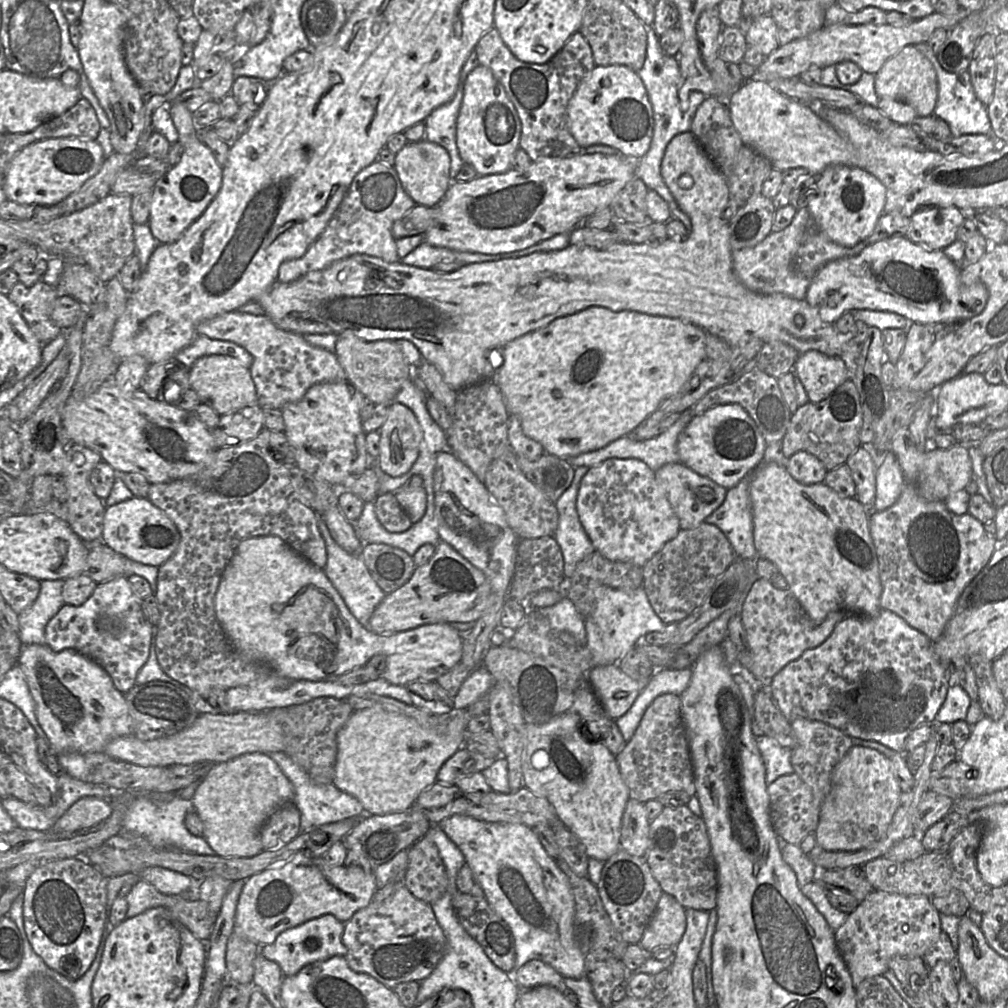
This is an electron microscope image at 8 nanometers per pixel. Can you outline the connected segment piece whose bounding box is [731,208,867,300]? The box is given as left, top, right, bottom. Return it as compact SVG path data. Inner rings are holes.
M801 208L791 224L778 232L771 232L754 247L732 250L734 272L750 291L759 294L783 294L803 300L816 273L828 262L858 255L866 248L866 240L853 247L832 241L820 228L807 208Z

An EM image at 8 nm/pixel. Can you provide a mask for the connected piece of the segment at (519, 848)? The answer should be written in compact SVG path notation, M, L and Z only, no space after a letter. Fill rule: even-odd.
M453 815L437 825L463 853L465 863L471 868L491 908L510 926L516 949L512 971L529 960L538 959L552 966L563 977L586 977L586 955L581 952L574 937L575 899L570 882L532 829L523 824L485 822L464 815Z

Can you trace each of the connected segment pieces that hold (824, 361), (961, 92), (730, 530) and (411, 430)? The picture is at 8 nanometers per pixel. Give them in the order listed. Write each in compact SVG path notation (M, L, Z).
M816 350L799 354L793 372L812 403L826 399L847 380L847 370L841 357L827 356Z
M919 43L915 47L929 59L936 73L938 95L933 116L945 121L951 135L955 137L967 134L990 134L991 124L987 107L975 95L969 72L967 70L958 73L948 72L940 65L936 54L927 43Z
M747 475L735 487L727 489L723 503L704 520L717 526L731 543L736 557L745 560L758 558L749 496L751 478L752 475Z
M401 403L389 406L380 434L377 463L392 477L407 473L420 453L422 430L414 413Z

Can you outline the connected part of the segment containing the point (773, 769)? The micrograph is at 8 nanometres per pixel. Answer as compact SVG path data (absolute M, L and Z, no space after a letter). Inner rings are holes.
M757 735L756 743L765 765L768 784L780 776L794 773L790 748L766 735Z

